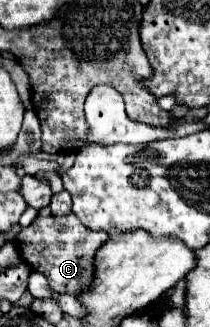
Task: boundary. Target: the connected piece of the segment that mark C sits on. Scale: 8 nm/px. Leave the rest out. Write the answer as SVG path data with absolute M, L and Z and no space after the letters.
M75 214L67 216L47 216L35 218L29 228L21 230L17 236L17 246L21 258L29 262L29 266L47 276L49 286L57 292L81 294L89 288L95 278L95 252L109 238L105 230L87 228Z

